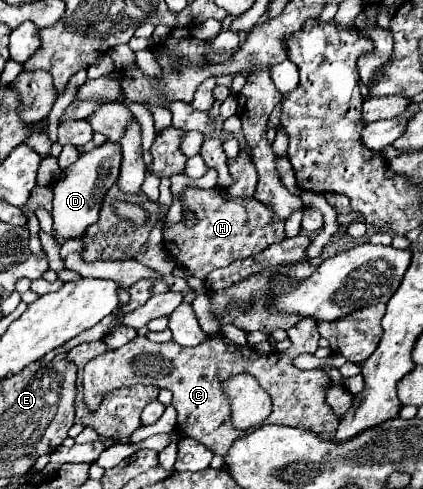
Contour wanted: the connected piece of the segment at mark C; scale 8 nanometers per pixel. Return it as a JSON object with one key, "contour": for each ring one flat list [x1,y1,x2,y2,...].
{"contour":[[302,319,287,331,291,346,282,353,272,353,268,357,260,357,250,347,240,347,230,343,226,337,208,337,204,343,196,347,180,347,174,341,168,343,152,343,146,337,136,337,124,347,94,357,84,367,84,403,90,411,96,411,106,393,124,387,124,385,158,385,174,395,174,409,178,411,178,429,188,437,204,443,212,453,224,457,232,443,238,437,248,435,250,431,238,431,230,421,230,407,226,395,220,395,220,383,238,373,248,373,256,377,262,389,272,399,272,413,264,423,278,425,296,425,300,429,310,429,320,435,320,439,330,439,336,433,340,419,326,405,324,395,330,387,330,377,322,369,300,371,292,365,292,359,302,353,314,353,318,349,318,331,314,319]]}

